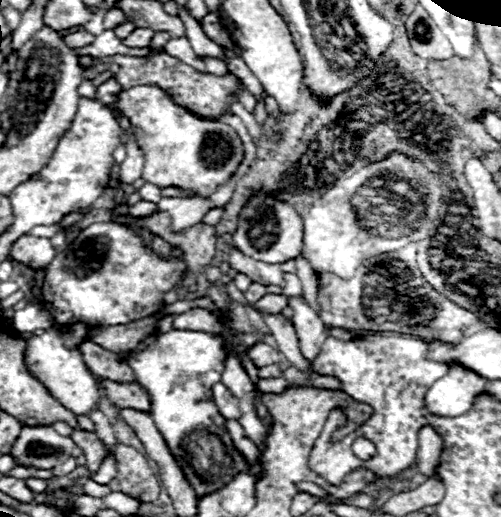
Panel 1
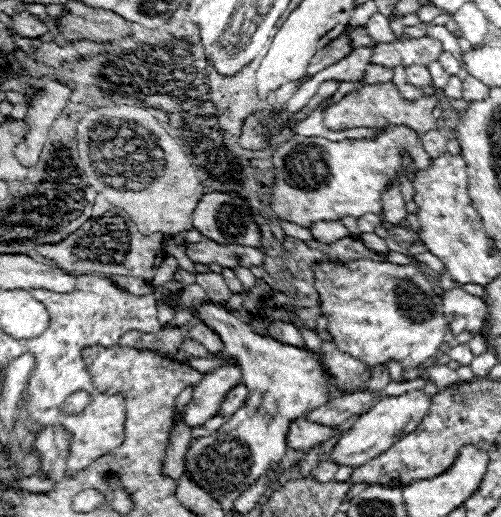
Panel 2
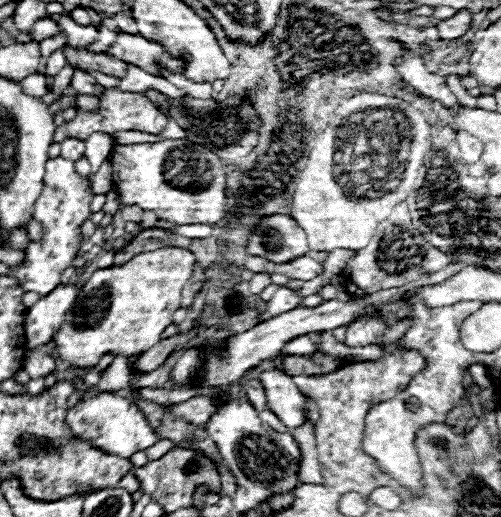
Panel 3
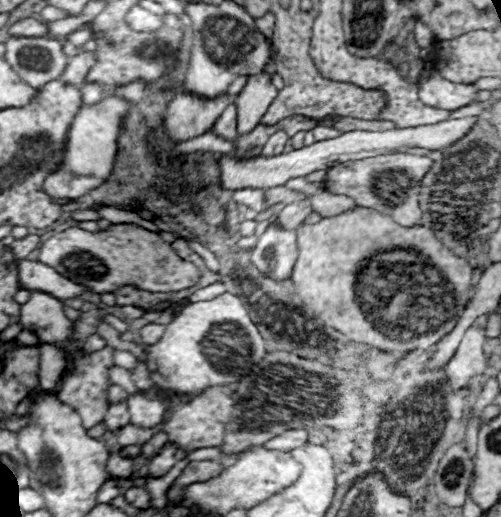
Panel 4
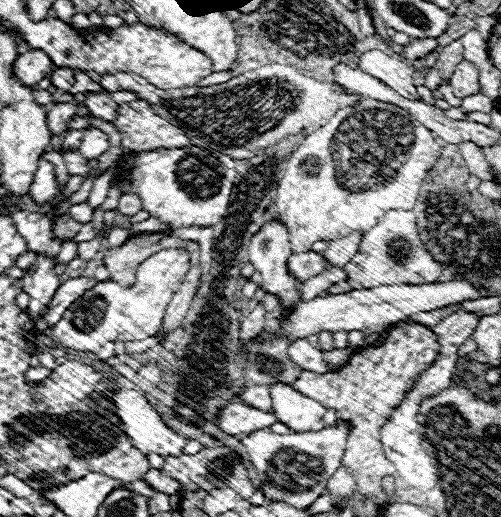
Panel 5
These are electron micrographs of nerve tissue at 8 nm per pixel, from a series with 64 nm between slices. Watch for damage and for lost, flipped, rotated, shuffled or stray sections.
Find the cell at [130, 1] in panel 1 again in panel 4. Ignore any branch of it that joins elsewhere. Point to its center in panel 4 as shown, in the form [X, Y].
[200, 470]

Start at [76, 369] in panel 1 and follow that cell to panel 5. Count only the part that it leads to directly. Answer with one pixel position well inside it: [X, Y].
[145, 430]

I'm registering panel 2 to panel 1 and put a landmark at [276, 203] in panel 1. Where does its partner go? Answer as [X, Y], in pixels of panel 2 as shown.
[230, 187]

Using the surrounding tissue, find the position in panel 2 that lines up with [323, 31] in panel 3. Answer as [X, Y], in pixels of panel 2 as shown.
[165, 56]

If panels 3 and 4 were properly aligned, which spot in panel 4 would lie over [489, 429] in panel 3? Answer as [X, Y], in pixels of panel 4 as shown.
[403, 29]

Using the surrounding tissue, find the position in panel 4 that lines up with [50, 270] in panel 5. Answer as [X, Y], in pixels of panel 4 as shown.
[56, 313]

